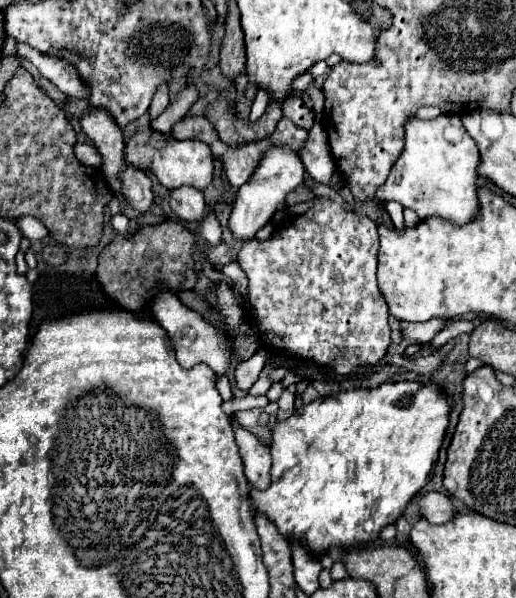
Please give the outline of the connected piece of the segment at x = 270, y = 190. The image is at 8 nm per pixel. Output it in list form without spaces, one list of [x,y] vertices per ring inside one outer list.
[[[270,148],[266,156],[262,158],[260,166],[254,170],[252,178],[238,190],[238,198],[234,202],[232,214],[228,218],[228,228],[230,234],[236,240],[250,240],[258,234],[260,228],[264,228],[270,218],[274,216],[276,208],[284,204],[288,192],[296,190],[298,186],[304,184],[304,164],[298,154],[286,150],[286,148]]]

